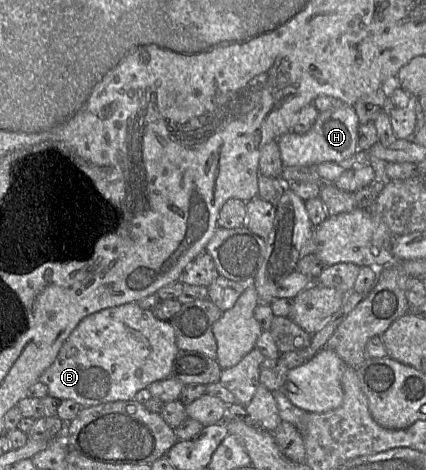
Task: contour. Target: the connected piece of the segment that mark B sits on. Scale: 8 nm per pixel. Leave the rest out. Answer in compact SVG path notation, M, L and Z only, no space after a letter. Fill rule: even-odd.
M135 302L126 303L82 319L39 382L48 387L49 396L73 400L81 407L131 400L139 390L171 376L178 352L169 321L157 319L151 310L142 309Z

